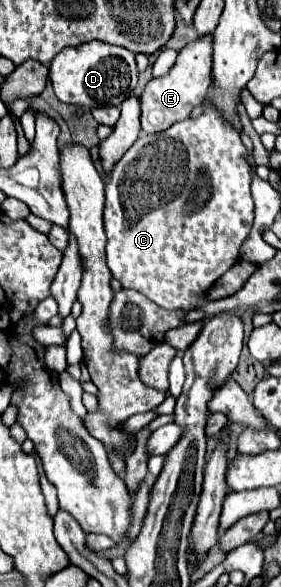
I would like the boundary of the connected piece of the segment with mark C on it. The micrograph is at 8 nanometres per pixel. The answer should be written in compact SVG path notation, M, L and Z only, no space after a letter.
M206 100L204 114L198 118L186 118L186 120L172 124L170 128L160 134L140 134L140 138L132 144L132 148L114 164L110 182L106 184L106 208L104 208L104 228L108 236L106 244L106 256L108 256L108 268L112 272L112 278L116 278L122 288L138 290L140 294L148 296L152 302L166 310L192 310L204 300L206 290L222 276L226 274L236 262L242 242L248 238L254 222L254 202L250 196L250 164L248 164L250 152L244 148L240 134L228 124L224 124L222 116L212 108L212 104Z

